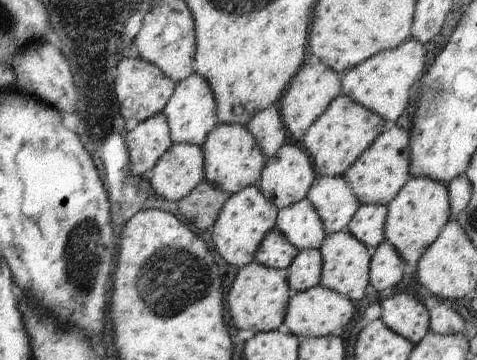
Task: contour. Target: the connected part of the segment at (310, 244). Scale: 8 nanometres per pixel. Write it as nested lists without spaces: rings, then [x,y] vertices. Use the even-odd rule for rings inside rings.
[[[307,198],[278,209],[275,228],[299,251],[319,249],[328,237],[318,211]]]

